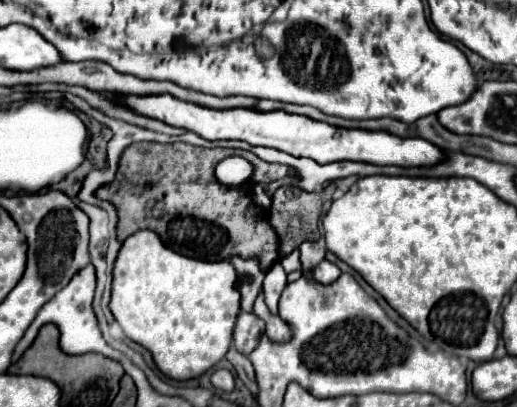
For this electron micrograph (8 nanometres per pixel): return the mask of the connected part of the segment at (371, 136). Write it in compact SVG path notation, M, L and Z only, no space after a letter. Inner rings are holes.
M126 95L120 97L122 103L132 107L140 115L148 115L154 119L160 119L168 125L176 125L188 131L198 133L200 137L208 141L218 139L238 139L246 141L250 145L260 147L274 147L278 151L284 151L294 157L308 157L316 163L330 163L330 161L366 161L374 165L400 165L400 167L420 167L420 165L434 165L442 161L442 151L436 145L430 145L430 141L422 141L418 137L414 139L402 139L394 137L388 131L366 131L366 129L342 129L332 127L322 121L314 121L304 115L286 113L286 111L254 111L254 109L210 109L204 105L182 101L174 95L146 95L146 97L134 97Z

